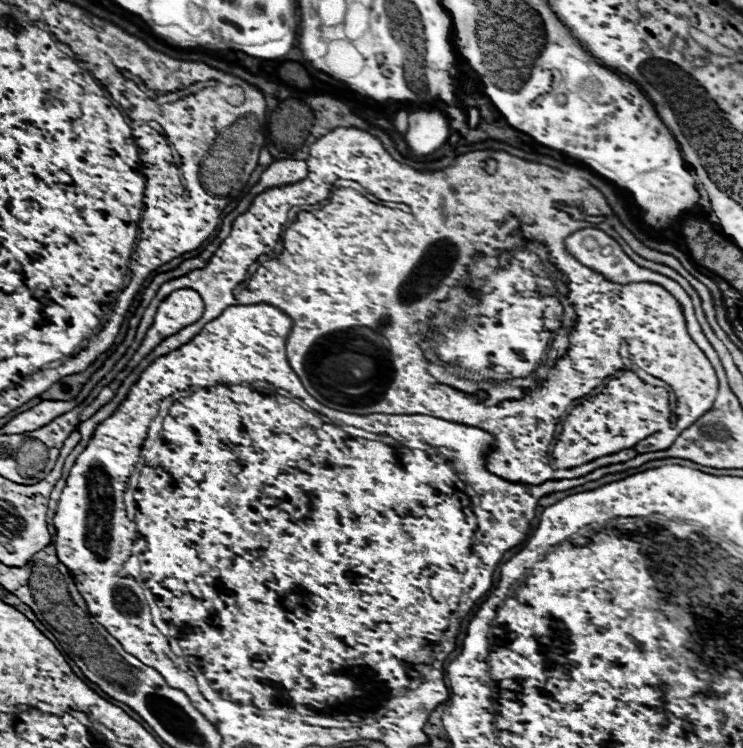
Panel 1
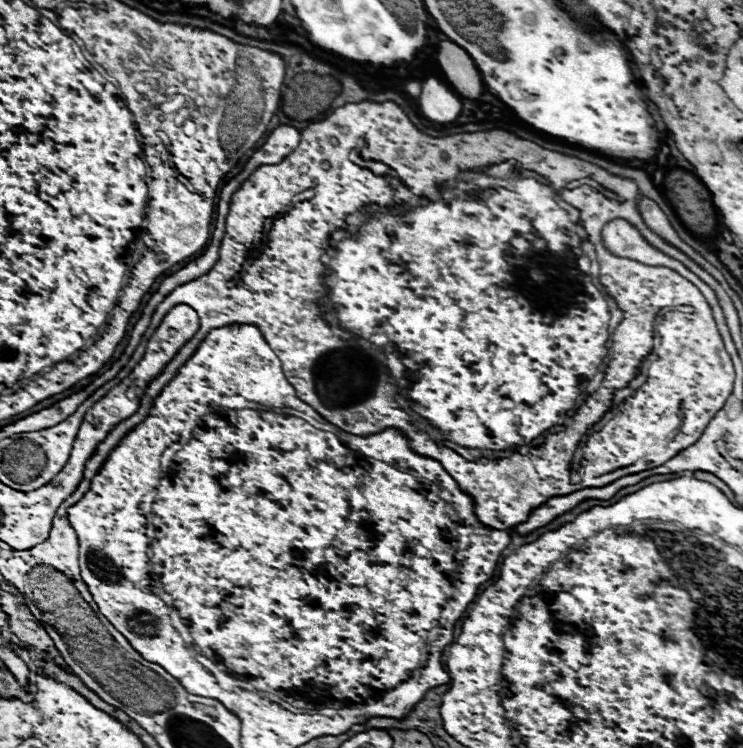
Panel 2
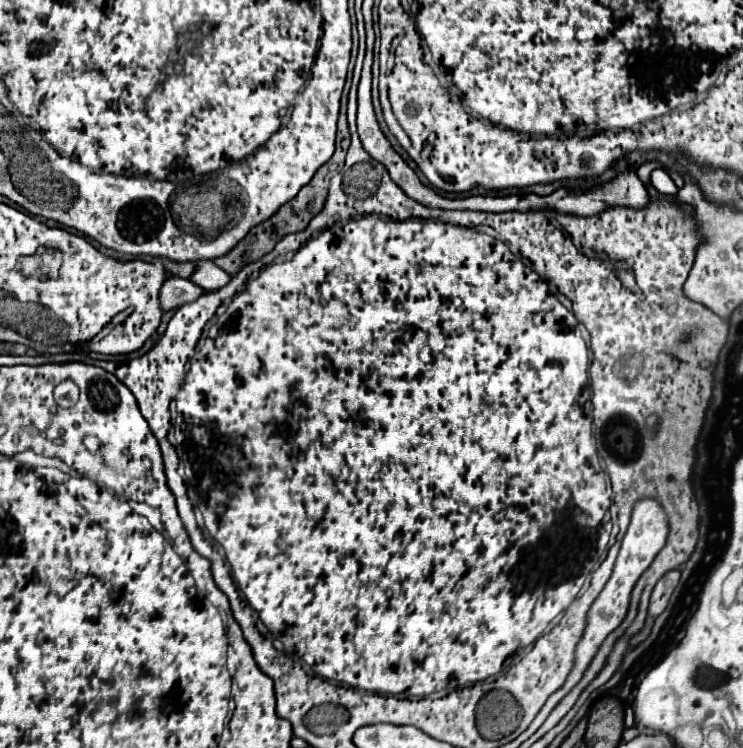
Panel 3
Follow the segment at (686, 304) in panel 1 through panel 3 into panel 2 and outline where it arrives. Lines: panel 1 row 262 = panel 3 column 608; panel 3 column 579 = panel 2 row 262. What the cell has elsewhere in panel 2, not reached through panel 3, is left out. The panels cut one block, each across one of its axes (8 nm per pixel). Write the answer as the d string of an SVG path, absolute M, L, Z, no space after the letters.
M622 218L608 222L602 230L602 238L604 238L604 244L618 256L632 258L632 260L638 260L638 262L644 262L650 266L668 266L668 268L676 270L678 274L686 276L690 282L694 282L694 278L696 278L696 274L690 272L682 262L678 262L678 260L670 258L668 254L660 252L658 248L650 246L646 242L646 238L640 234L640 230Z

